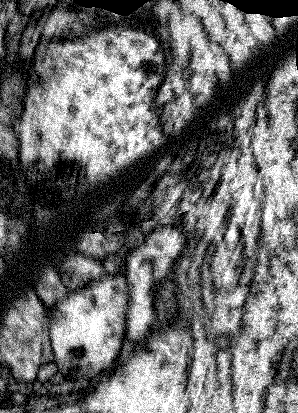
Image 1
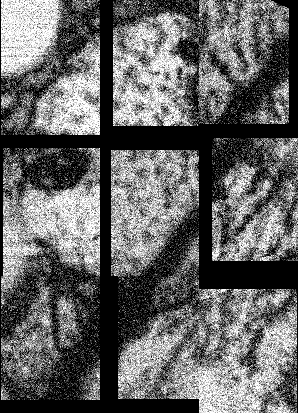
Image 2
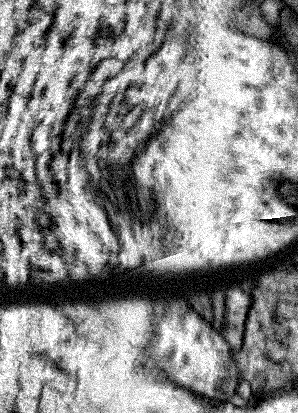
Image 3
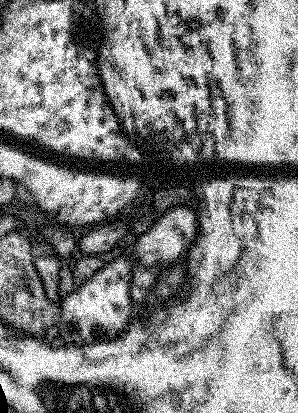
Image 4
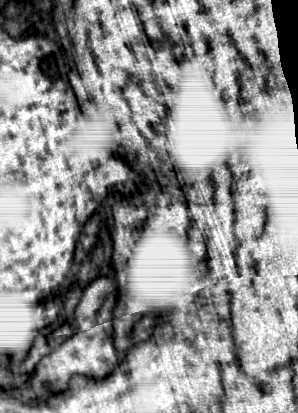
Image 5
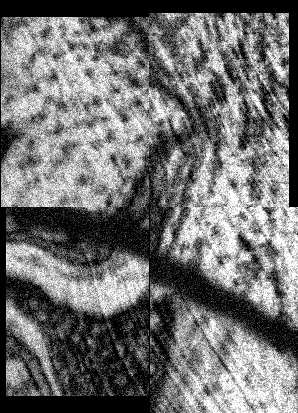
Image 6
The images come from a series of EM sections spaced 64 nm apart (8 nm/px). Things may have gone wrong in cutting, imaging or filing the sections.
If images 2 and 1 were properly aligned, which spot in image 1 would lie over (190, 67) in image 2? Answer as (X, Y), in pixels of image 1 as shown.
(149, 82)

